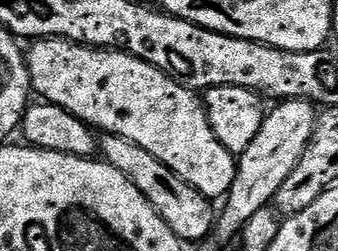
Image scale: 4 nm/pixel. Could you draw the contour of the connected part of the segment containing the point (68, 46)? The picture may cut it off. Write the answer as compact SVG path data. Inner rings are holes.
M61 38L36 40L29 47L30 52L28 48L25 58L26 69L30 72L30 86L37 95L38 92L42 95L39 97L45 103L68 110L68 114L80 118L99 133L128 138L128 142L148 150L152 158L160 158L160 162L168 166L172 174L184 178L188 186L200 190L200 194L204 194L212 202L229 196L230 187L236 178L238 161L228 150L224 150L224 146L220 146L220 142L216 142L216 134L212 134L212 126L206 117L205 103L199 97L197 100L194 97L197 95L191 89L177 84L156 66L125 50L88 48L84 44Z

